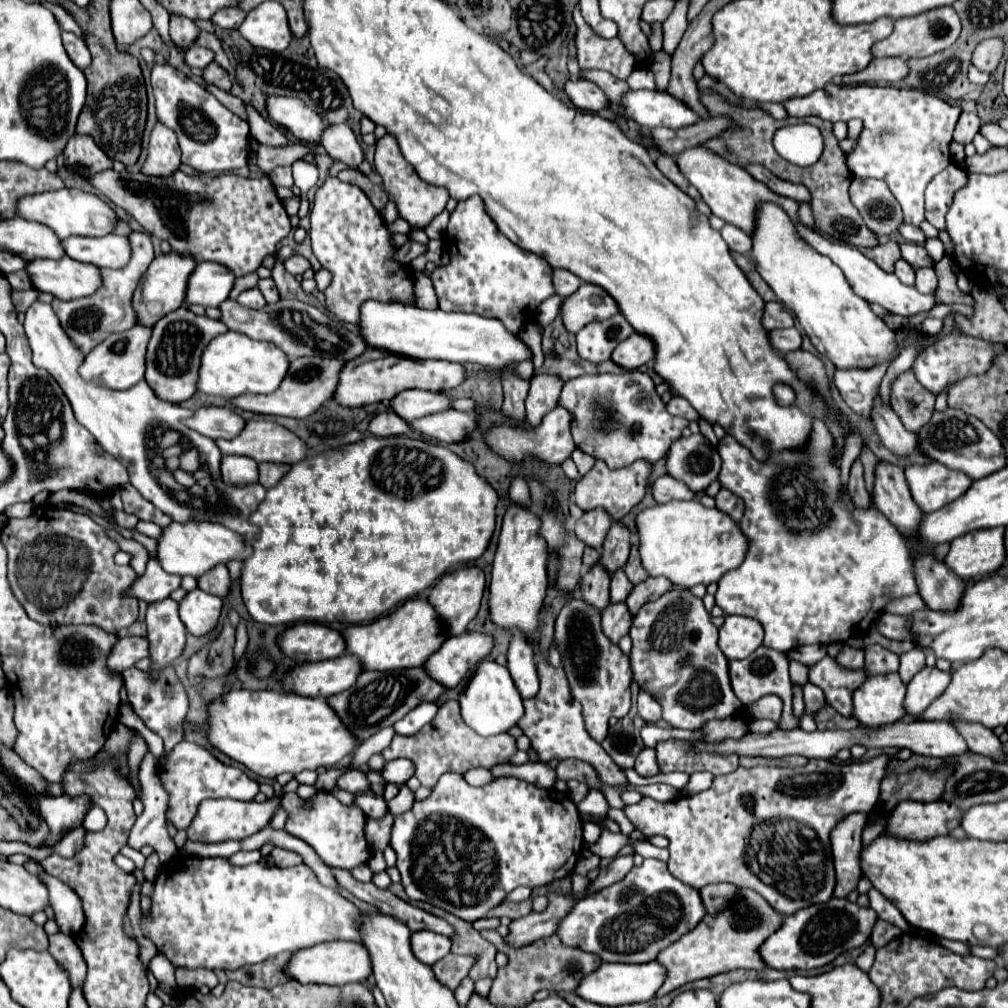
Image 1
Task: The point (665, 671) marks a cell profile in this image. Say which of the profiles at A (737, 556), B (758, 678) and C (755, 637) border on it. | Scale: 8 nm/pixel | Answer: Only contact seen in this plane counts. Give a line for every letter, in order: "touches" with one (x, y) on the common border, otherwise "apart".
A: touches (682, 587)
B: touches (731, 686)
C: touches (720, 648)

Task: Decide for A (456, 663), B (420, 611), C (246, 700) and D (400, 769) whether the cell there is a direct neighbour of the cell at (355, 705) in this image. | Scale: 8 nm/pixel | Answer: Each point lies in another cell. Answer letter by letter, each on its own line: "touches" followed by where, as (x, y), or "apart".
A: touches (434, 678)
B: touches (392, 669)
C: touches (341, 720)
D: apart

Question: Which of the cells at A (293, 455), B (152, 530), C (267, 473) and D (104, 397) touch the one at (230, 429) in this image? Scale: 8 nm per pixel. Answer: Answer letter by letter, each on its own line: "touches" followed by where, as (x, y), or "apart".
A: touches (235, 436)
B: apart
C: apart
D: touches (196, 430)

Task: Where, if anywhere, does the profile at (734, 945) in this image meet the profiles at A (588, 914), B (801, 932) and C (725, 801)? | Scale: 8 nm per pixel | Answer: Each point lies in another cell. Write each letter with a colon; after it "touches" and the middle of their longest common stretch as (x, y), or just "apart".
A: touches (680, 937)
B: touches (765, 940)
C: touches (765, 899)

